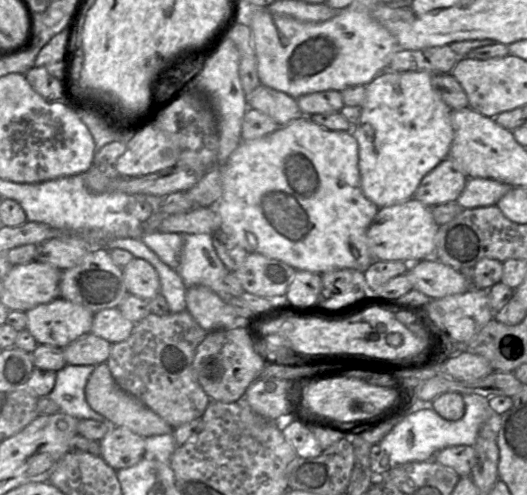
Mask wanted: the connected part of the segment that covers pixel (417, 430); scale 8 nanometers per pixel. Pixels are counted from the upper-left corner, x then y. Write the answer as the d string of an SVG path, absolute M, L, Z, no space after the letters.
M476 394L463 395L465 414L457 421L442 418L434 409L419 409L411 412L378 443L386 452L393 465L408 462L432 460L442 449L450 446L474 446L479 430L485 422L494 422L497 426L497 436L500 426L500 416L488 403L488 398Z

